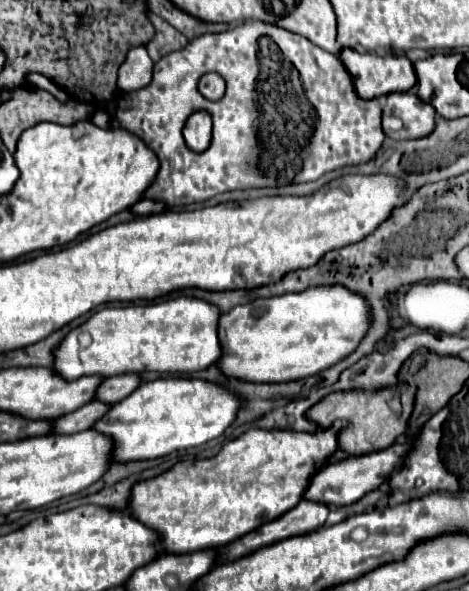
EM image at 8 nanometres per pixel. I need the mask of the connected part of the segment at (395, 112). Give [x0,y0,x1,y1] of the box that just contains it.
[382,91,436,141]

